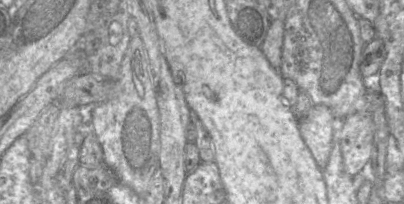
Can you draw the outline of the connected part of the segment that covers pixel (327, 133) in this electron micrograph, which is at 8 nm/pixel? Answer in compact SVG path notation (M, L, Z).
M323 104L313 105L307 115L299 120L299 131L301 134L302 139L304 140L305 144L309 148L309 150L312 153L312 156L314 157L318 167L323 170L329 160L330 153L332 150L332 144L333 144L333 134L334 134L334 128L337 125L337 121L343 121L343 120L337 120L335 116L333 115L331 109Z

